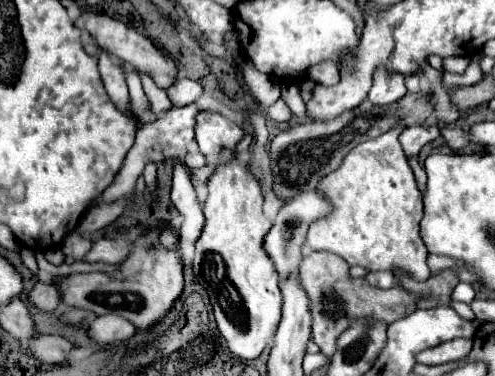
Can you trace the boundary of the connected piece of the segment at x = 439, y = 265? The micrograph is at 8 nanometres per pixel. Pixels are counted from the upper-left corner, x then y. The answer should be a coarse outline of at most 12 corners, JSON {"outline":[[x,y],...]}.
{"outline":[[429,254],[431,276],[443,268],[451,266],[463,268],[463,264],[455,262],[447,256]]}

